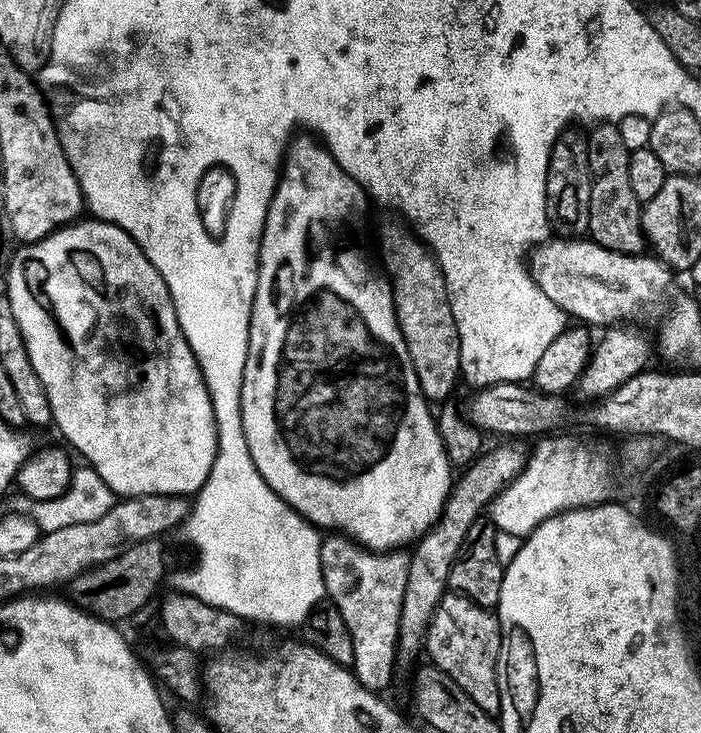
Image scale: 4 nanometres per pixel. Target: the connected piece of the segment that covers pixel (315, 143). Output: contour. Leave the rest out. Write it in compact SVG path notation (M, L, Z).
M308 134L300 135L289 143L288 150L284 153L280 183L276 185L272 195L264 233L260 239L260 270L256 274L246 370L242 378L242 426L246 430L246 446L250 446L250 458L254 458L254 466L258 466L262 478L266 478L269 486L309 524L320 530L335 530L372 552L400 550L429 532L443 514L444 503L453 486L454 465L448 460L442 446L442 438L436 429L436 417L433 409L428 409L431 408L430 401L420 389L410 350L406 350L406 342L402 338L396 307L392 301L391 283L379 271L376 273L372 269L371 262L354 245L348 244L352 236L348 233L347 224L356 224L363 218L364 211L370 205L369 197L364 187L350 178L350 174L346 174L342 166L338 166L338 162L319 139Z

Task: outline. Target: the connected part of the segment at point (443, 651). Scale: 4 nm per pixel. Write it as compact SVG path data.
M446 594L439 602L432 615L432 621L428 623L428 636L424 640L426 656L438 670L442 670L486 714L499 717L500 715L500 691L498 690L498 658L500 657L500 621L495 611L478 606L470 598Z

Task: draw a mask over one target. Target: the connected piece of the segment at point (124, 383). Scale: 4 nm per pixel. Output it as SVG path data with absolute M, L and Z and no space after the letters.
M99 218L77 219L75 222L58 228L36 244L26 244L11 253L8 261L8 290L6 299L10 307L10 315L18 322L18 330L22 330L22 338L26 342L26 354L30 354L30 362L42 386L46 390L46 398L50 398L52 424L60 427L60 432L85 456L87 463L97 470L116 468L116 480L120 484L128 484L128 496L182 496L195 494L206 482L210 474L210 466L216 457L216 423L214 410L210 402L210 394L206 390L206 382L200 373L195 354L190 350L186 338L180 329L178 314L174 310L174 302L170 298L170 290L154 270L150 258L122 230Z

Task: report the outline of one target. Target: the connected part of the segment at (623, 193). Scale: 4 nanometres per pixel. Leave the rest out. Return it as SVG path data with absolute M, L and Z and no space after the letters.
M601 122L587 133L588 165L590 166L590 222L587 235L598 246L631 256L645 251L646 241L642 230L642 202L634 198L630 186L630 158L626 142L622 142L619 127L612 122Z

